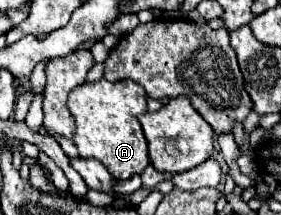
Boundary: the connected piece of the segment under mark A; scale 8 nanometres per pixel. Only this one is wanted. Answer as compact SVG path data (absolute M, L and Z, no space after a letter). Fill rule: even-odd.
M99 79L97 83L85 83L73 89L67 99L67 109L75 119L73 141L81 157L93 157L101 161L115 179L129 179L135 173L141 175L141 171L149 165L147 141L137 119L147 111L147 93L141 85L131 79L119 83L109 83L105 79Z

